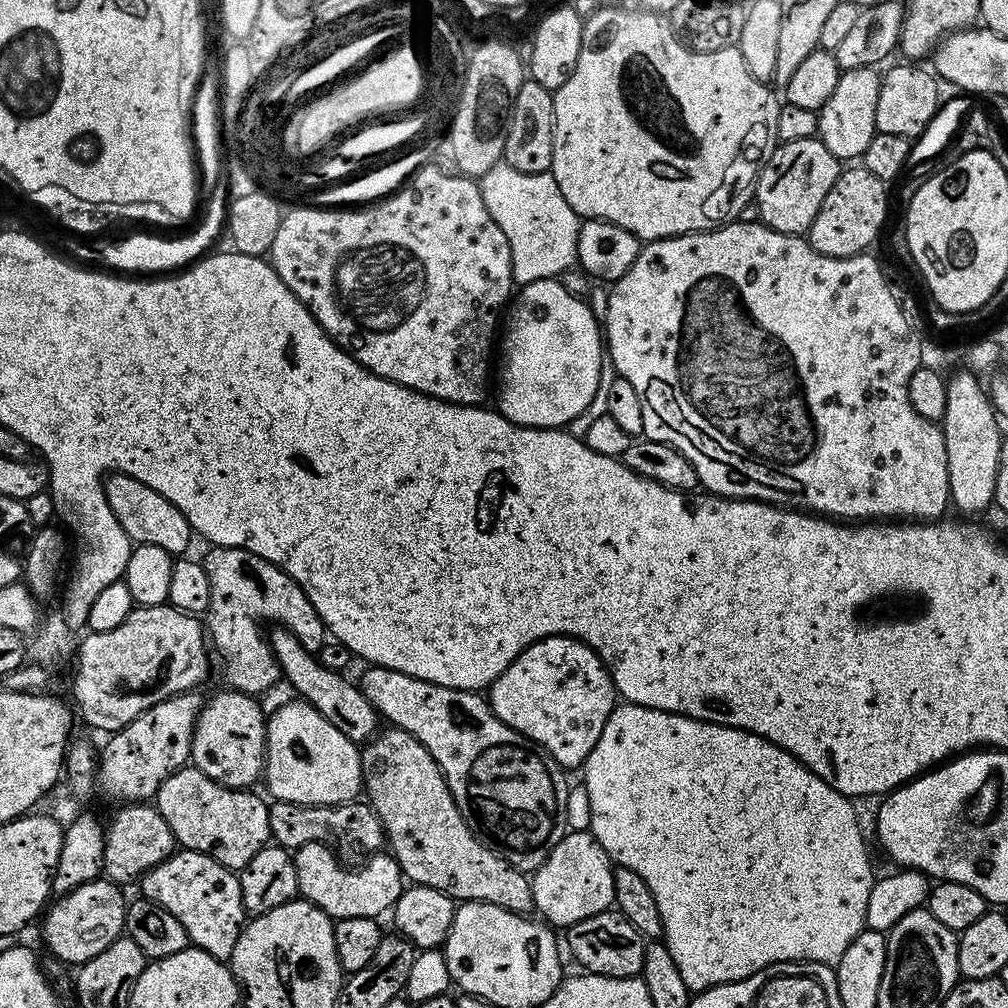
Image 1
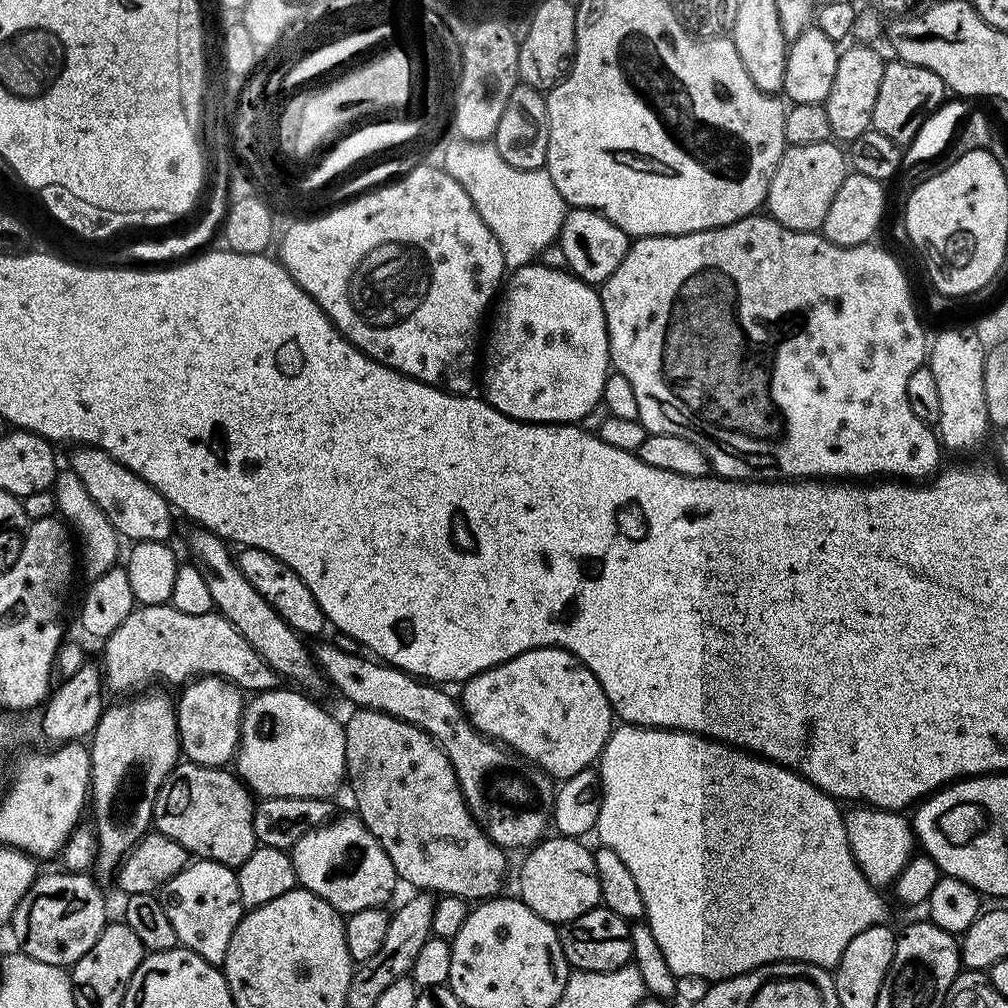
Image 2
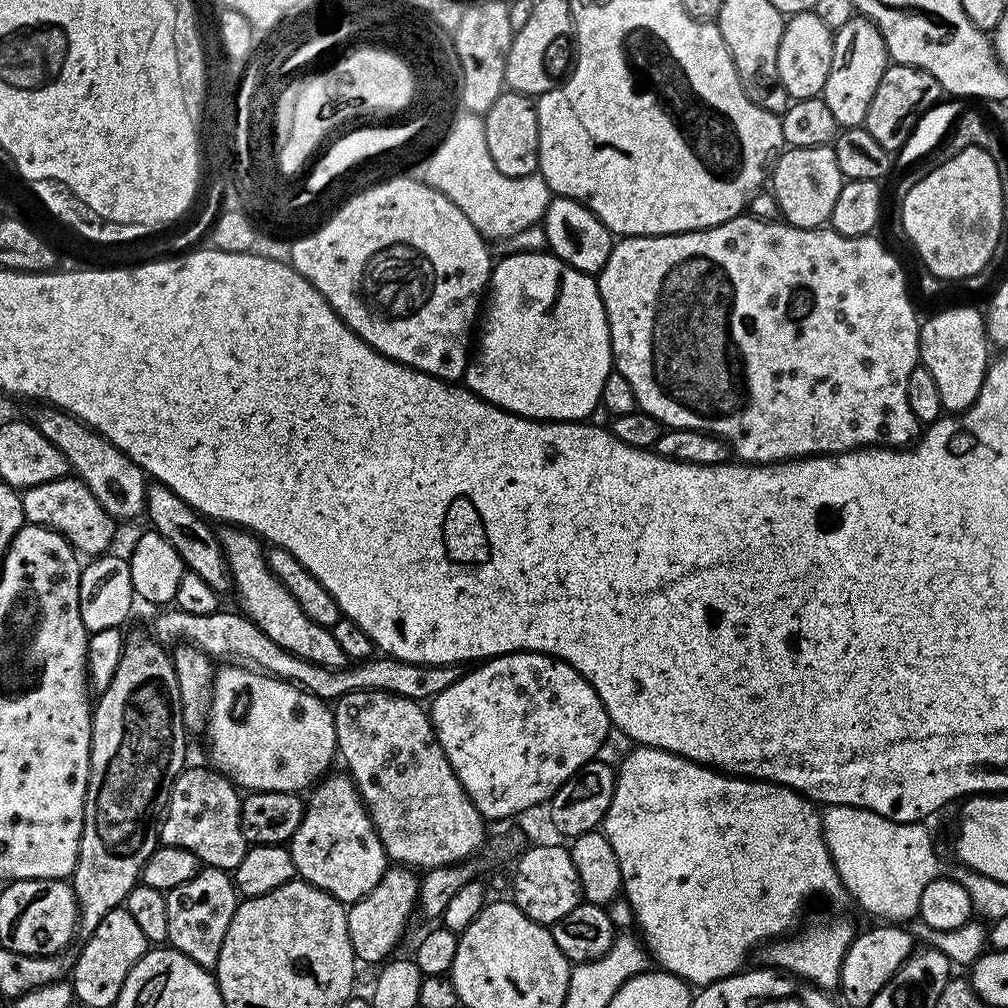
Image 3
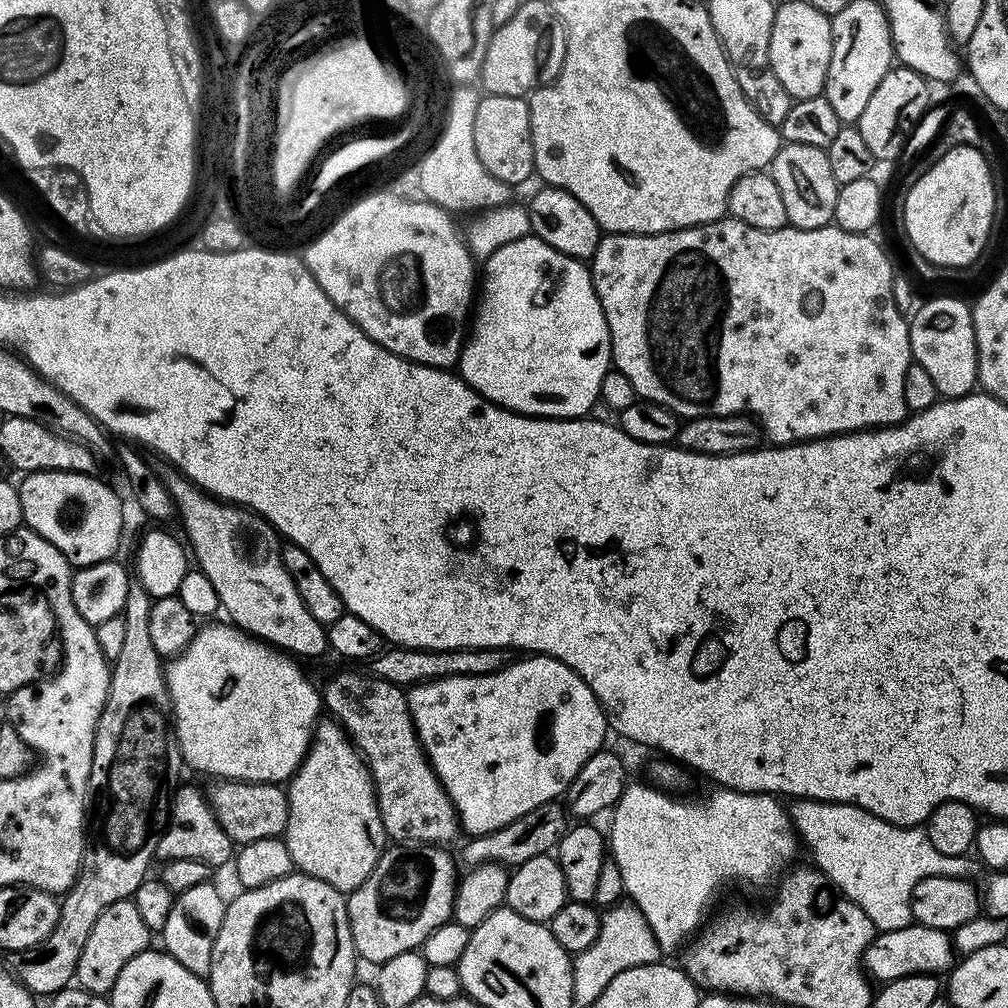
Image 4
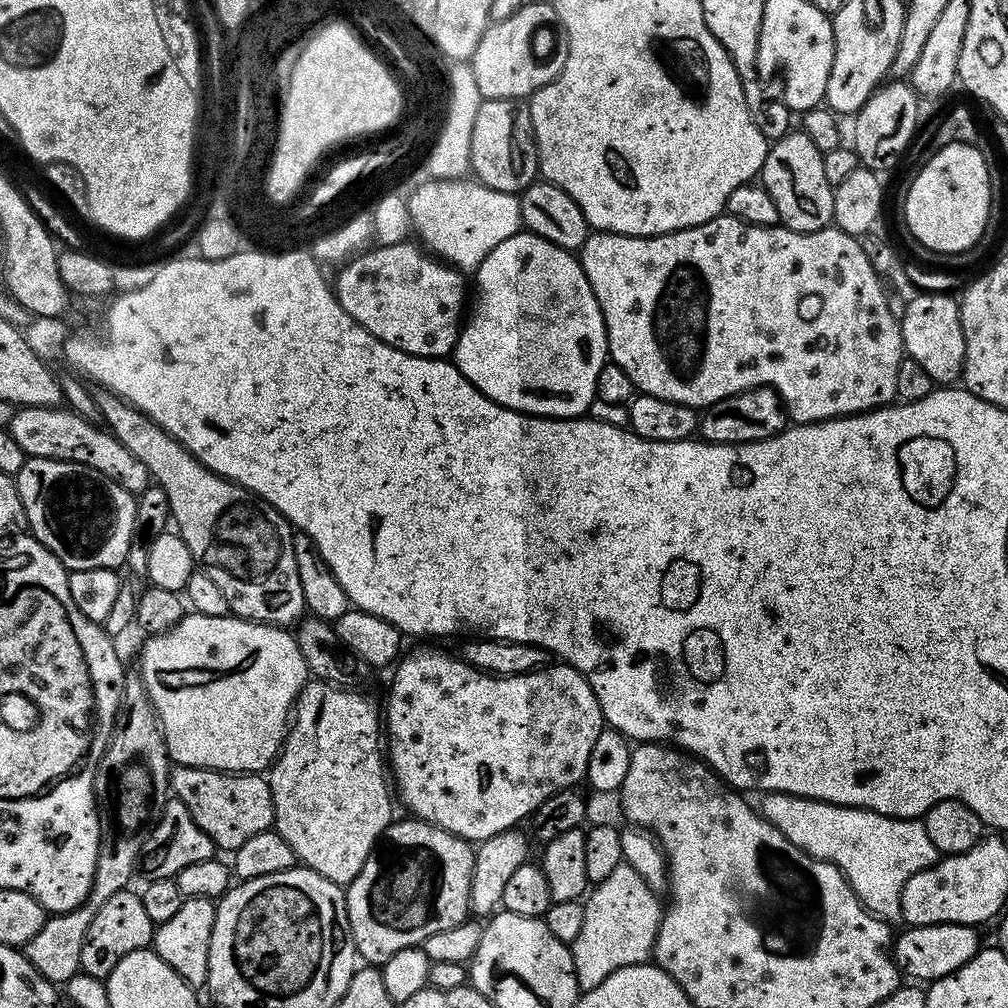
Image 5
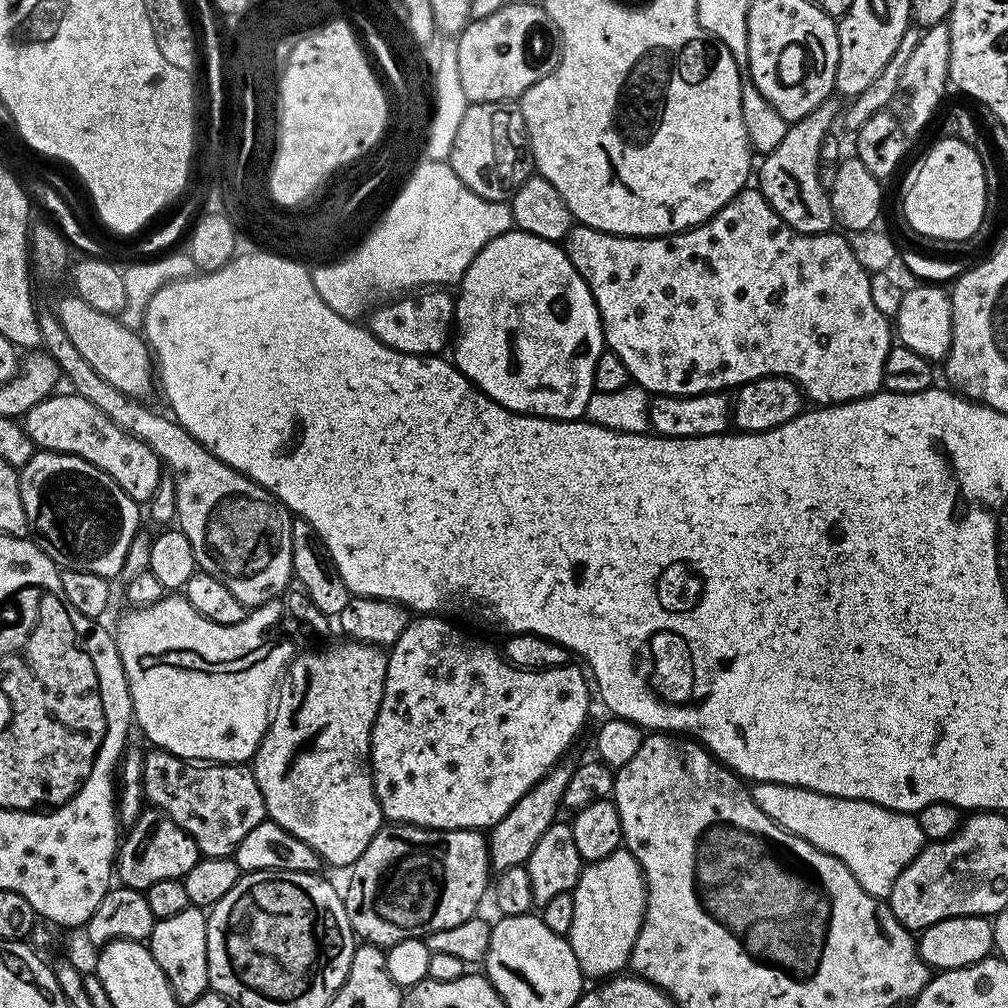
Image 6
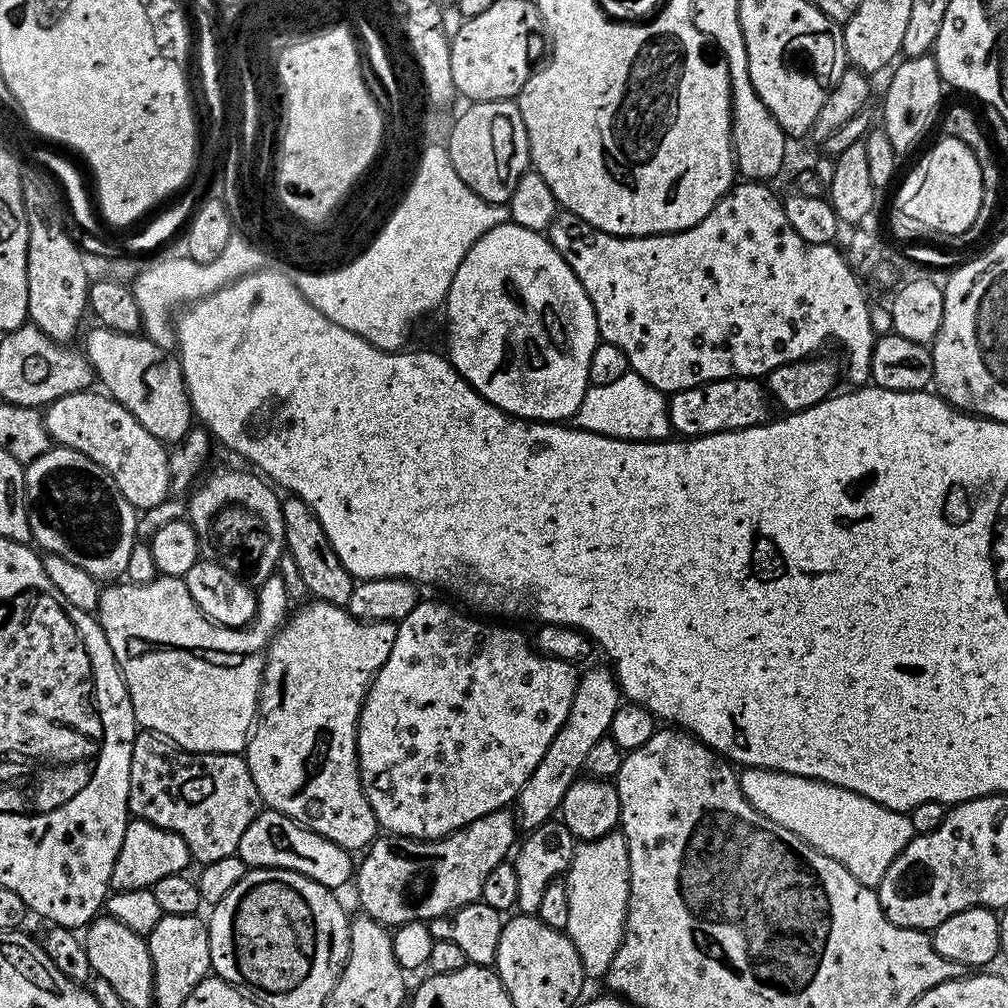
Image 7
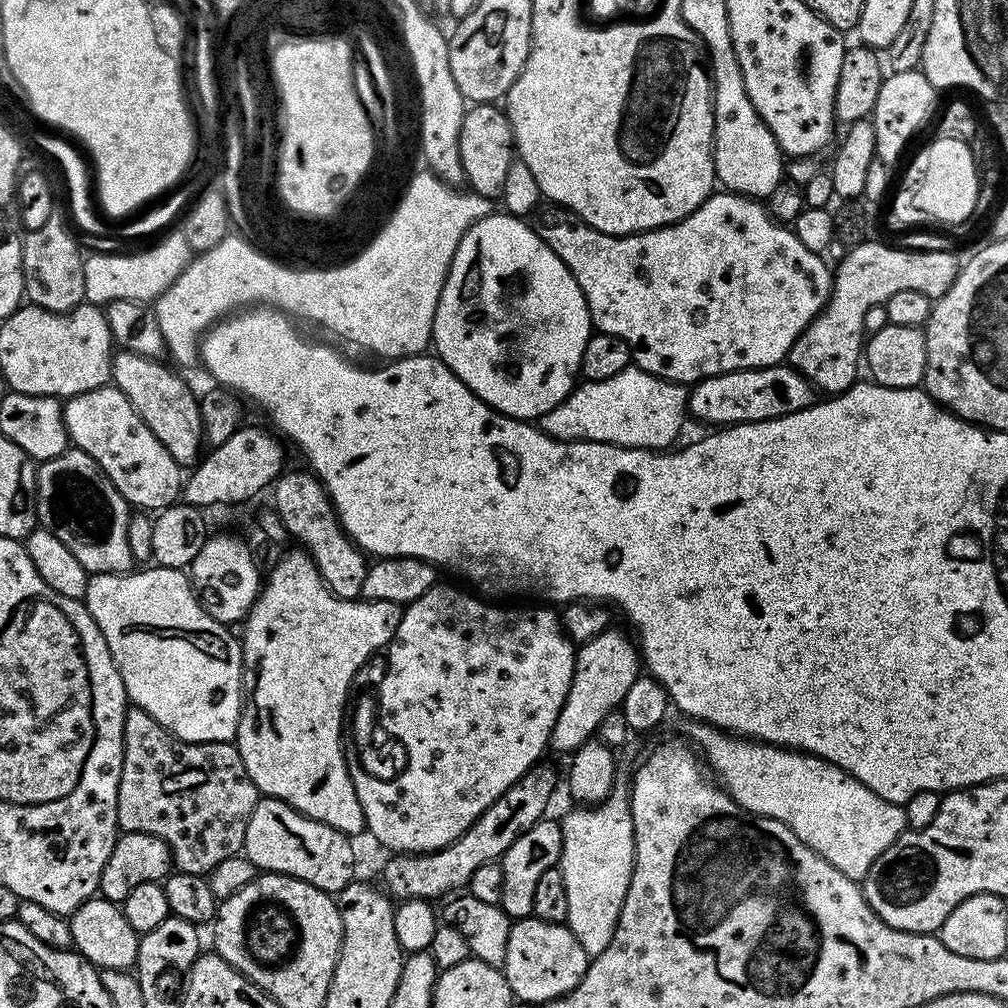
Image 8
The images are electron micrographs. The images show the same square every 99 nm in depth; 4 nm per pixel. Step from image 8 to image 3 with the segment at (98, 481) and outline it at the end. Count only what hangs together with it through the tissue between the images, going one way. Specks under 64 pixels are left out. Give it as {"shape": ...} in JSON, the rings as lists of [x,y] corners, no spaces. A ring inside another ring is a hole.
{"shape":[[[80,479],[51,480],[33,488],[23,489],[20,501],[27,523],[40,524],[44,528],[60,532],[72,543],[77,553],[95,558],[105,555],[111,549],[108,547],[112,544],[112,535],[115,534],[117,525],[112,516],[106,514],[106,510],[102,510],[98,498],[90,494],[90,490]]]}

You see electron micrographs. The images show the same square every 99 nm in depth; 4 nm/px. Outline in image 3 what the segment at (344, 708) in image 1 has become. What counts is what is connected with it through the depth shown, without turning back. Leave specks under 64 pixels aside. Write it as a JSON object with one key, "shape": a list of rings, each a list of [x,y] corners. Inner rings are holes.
{"shape":[[[159,481],[148,484],[145,496],[145,515],[148,516],[153,531],[166,538],[183,558],[185,567],[205,579],[208,586],[217,592],[224,594],[224,591],[231,589],[231,576],[228,570],[228,561],[224,556],[224,550],[220,544],[217,533],[195,509],[185,503],[180,496],[174,494],[172,489]]]}

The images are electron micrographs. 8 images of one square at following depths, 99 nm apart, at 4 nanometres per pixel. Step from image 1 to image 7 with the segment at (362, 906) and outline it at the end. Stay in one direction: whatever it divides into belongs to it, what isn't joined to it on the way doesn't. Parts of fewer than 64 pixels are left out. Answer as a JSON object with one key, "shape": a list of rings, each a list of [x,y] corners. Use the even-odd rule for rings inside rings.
{"shape":[[[313,599],[311,602],[304,603],[312,604],[302,605],[296,613],[293,611],[284,623],[275,629],[274,635],[268,641],[264,657],[264,676],[260,680],[260,703],[256,713],[256,723],[248,738],[246,759],[250,766],[250,778],[254,778],[254,786],[258,786],[261,801],[271,811],[286,814],[302,826],[314,830],[314,834],[322,834],[322,838],[356,854],[367,849],[378,836],[374,810],[370,810],[370,802],[366,798],[364,787],[360,781],[360,763],[356,757],[356,727],[360,721],[360,707],[364,705],[364,695],[368,692],[368,687],[372,685],[372,677],[386,662],[386,658],[390,658],[390,650],[394,650],[396,624],[391,620],[373,620],[371,622],[356,620],[348,613],[347,607],[339,604],[327,604],[325,600]]]}

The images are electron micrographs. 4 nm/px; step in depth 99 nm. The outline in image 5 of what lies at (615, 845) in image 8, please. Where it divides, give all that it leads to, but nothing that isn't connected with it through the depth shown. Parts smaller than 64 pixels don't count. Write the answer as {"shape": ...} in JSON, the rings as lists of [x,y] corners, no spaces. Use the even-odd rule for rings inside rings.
{"shape":[[[620,863],[587,893],[583,901],[582,930],[570,946],[576,967],[576,980],[581,989],[598,986],[619,968],[645,963],[660,929],[662,903],[657,893],[644,881],[634,866]]]}

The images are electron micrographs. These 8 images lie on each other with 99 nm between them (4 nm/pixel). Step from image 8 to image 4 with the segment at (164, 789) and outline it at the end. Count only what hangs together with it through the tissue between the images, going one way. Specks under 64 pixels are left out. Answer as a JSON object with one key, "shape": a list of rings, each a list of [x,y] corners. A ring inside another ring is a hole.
{"shape":[[[217,779],[212,789],[207,789],[206,795],[212,805],[214,814],[232,839],[233,845],[239,846],[258,842],[262,838],[283,837],[286,822],[290,814],[288,793],[278,784],[251,784],[245,780]]]}

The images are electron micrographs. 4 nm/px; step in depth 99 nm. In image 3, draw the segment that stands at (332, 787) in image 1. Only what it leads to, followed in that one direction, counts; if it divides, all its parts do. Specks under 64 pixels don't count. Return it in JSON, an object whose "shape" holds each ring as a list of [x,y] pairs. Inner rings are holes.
{"shape":[[[239,666],[221,668],[212,680],[213,704],[210,706],[206,733],[206,740],[212,747],[211,763],[216,771],[241,789],[254,792],[300,794],[303,788],[311,789],[314,782],[331,769],[328,767],[332,764],[332,756],[334,760],[337,755],[332,708],[287,680],[277,680],[275,676]]]}

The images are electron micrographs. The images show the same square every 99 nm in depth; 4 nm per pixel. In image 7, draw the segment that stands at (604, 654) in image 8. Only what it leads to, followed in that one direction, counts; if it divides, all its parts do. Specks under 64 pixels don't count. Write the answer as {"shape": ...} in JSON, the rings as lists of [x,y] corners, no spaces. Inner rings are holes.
{"shape":[[[611,667],[592,668],[585,676],[583,673],[577,679],[574,702],[570,702],[570,714],[566,722],[562,722],[558,734],[554,734],[554,742],[550,742],[546,754],[542,754],[542,762],[534,766],[534,774],[530,774],[526,786],[522,786],[520,795],[514,801],[521,829],[531,830],[542,826],[559,813],[560,803],[566,797],[567,790],[584,772],[586,754],[590,754],[598,738],[609,735],[611,720],[621,703],[620,685]]]}

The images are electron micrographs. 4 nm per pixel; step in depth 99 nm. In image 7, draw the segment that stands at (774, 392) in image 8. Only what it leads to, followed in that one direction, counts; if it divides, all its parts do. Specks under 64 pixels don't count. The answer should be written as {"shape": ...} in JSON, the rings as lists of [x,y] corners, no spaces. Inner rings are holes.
{"shape":[[[747,376],[715,380],[674,392],[667,397],[667,402],[672,432],[684,438],[709,436],[715,432],[739,432],[742,428],[765,423],[770,416],[770,397],[765,385],[759,379]]]}

